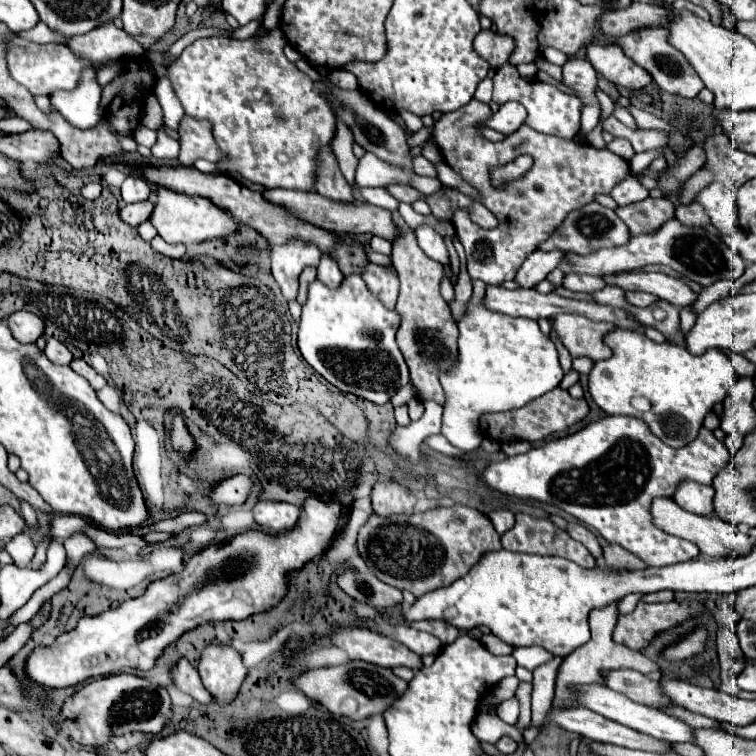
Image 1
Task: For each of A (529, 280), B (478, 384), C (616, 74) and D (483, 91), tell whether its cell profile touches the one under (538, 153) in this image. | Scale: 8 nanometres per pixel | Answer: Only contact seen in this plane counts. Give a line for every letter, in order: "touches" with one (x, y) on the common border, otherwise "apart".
A: touches (523, 262)
B: touches (480, 280)
C: apart
D: touches (480, 101)

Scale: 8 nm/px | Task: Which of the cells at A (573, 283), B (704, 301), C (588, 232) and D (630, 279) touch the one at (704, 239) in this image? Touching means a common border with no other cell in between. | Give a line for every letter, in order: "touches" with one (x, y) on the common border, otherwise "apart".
A: touches (584, 273)
B: touches (719, 279)
C: touches (599, 250)
D: touches (621, 271)

